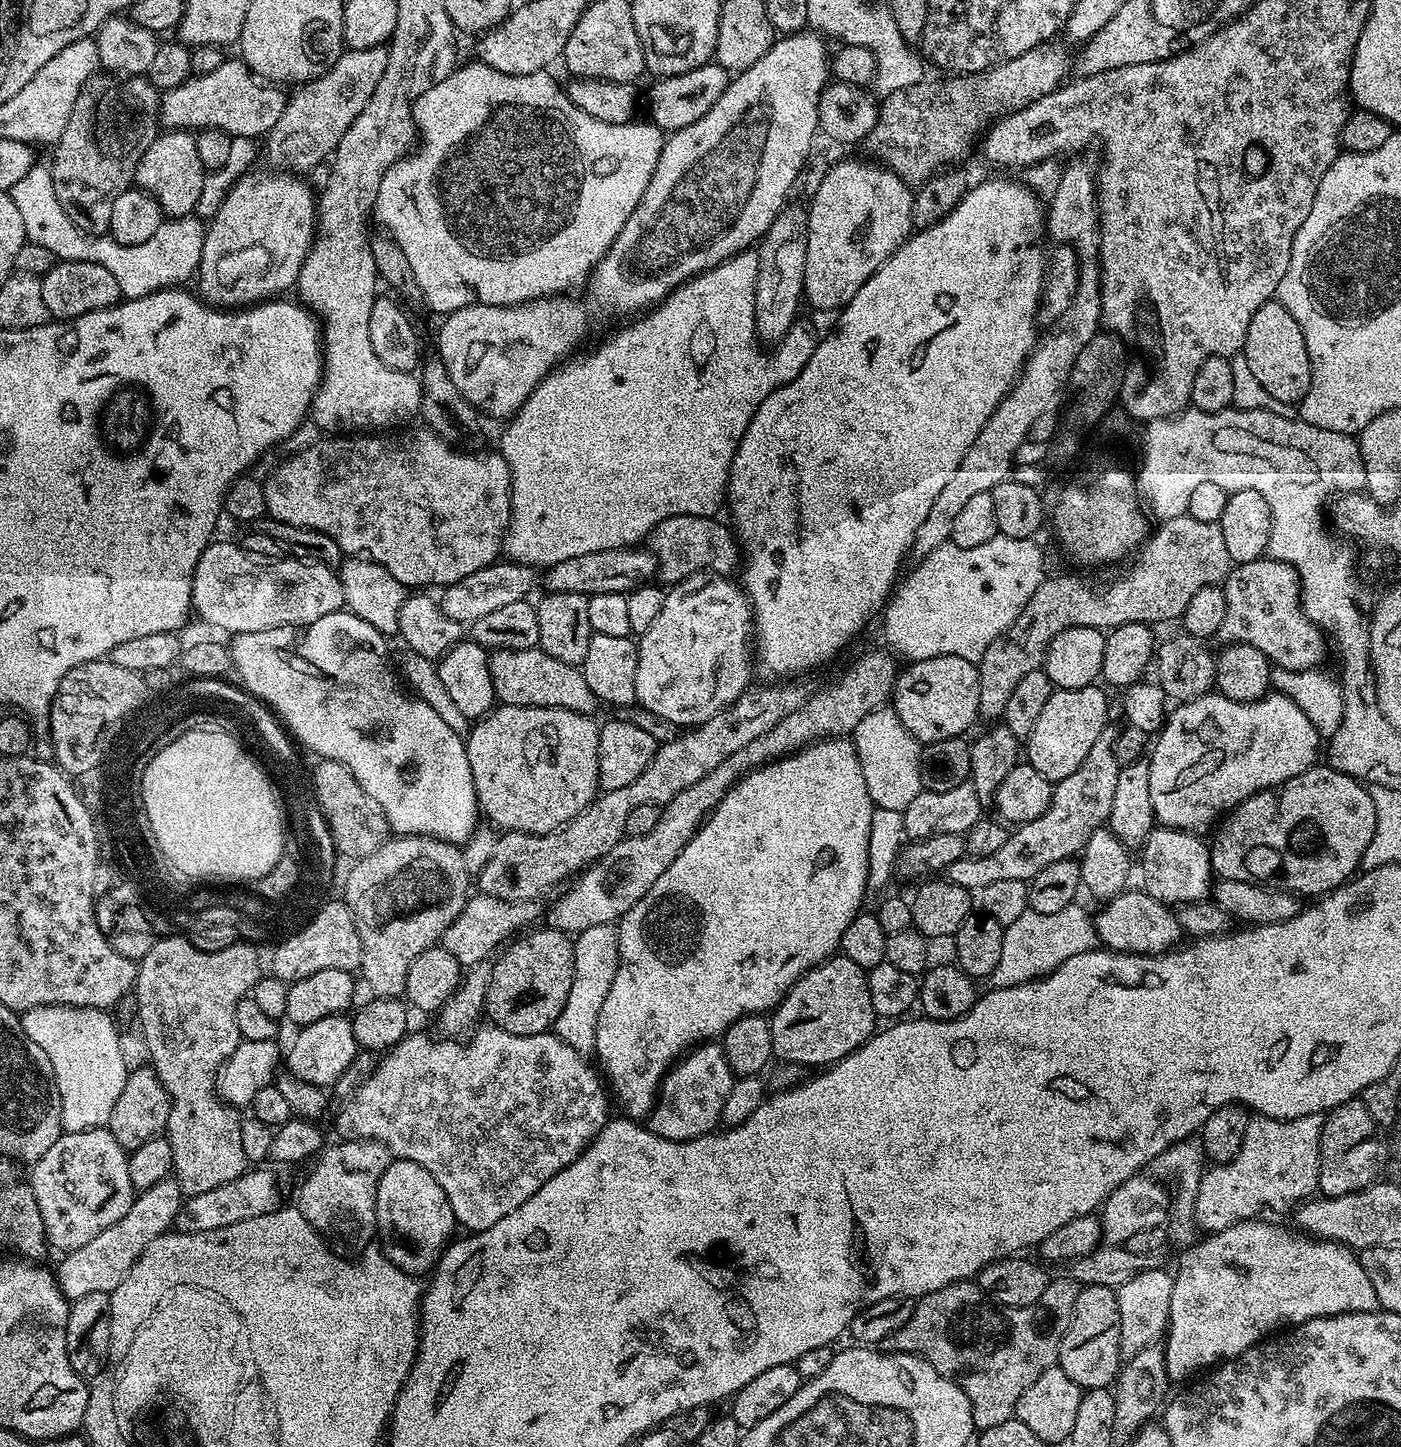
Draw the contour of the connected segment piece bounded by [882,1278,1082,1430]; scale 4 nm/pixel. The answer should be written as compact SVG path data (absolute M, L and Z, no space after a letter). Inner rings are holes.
M1049 1279L1046 1294L1042 1294L1038 1302L1021 1308L1003 1308L1001 1304L993 1304L984 1295L979 1283L972 1280L963 1280L942 1290L934 1290L934 1294L926 1294L915 1301L910 1322L884 1340L883 1351L909 1352L921 1356L930 1362L930 1366L934 1366L938 1374L954 1381L966 1394L972 1407L972 1423L977 1429L998 1426L998 1422L1015 1417L1018 1398L1022 1398L1023 1392L1060 1359L1060 1339L1068 1329L1074 1314L1074 1302L1078 1302L1082 1287L1076 1280L1063 1279Z

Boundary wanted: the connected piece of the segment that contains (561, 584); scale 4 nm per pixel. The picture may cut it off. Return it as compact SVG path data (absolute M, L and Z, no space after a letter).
M644 546L631 548L615 548L614 550L594 550L594 554L578 554L578 558L566 558L566 562L558 562L547 569L542 576L542 584L548 592L569 592L570 594L582 594L593 596L594 594L610 594L611 592L623 592L625 594L641 584L649 583L657 575L656 559L651 550Z

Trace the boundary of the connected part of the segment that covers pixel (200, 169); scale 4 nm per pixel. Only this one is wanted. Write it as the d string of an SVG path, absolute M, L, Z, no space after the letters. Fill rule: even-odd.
M164 130L150 142L150 150L138 162L135 187L155 196L165 217L191 216L196 212L196 203L204 192L206 173L202 158L198 158L198 142L188 130Z

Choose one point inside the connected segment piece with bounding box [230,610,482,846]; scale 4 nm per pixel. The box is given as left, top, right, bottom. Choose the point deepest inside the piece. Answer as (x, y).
(330, 684)

